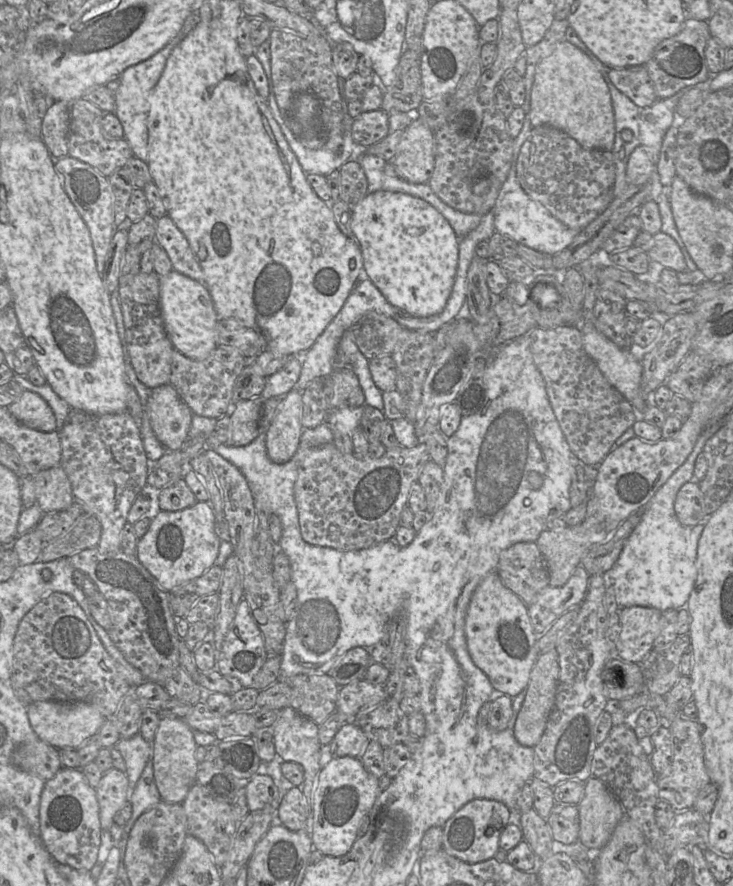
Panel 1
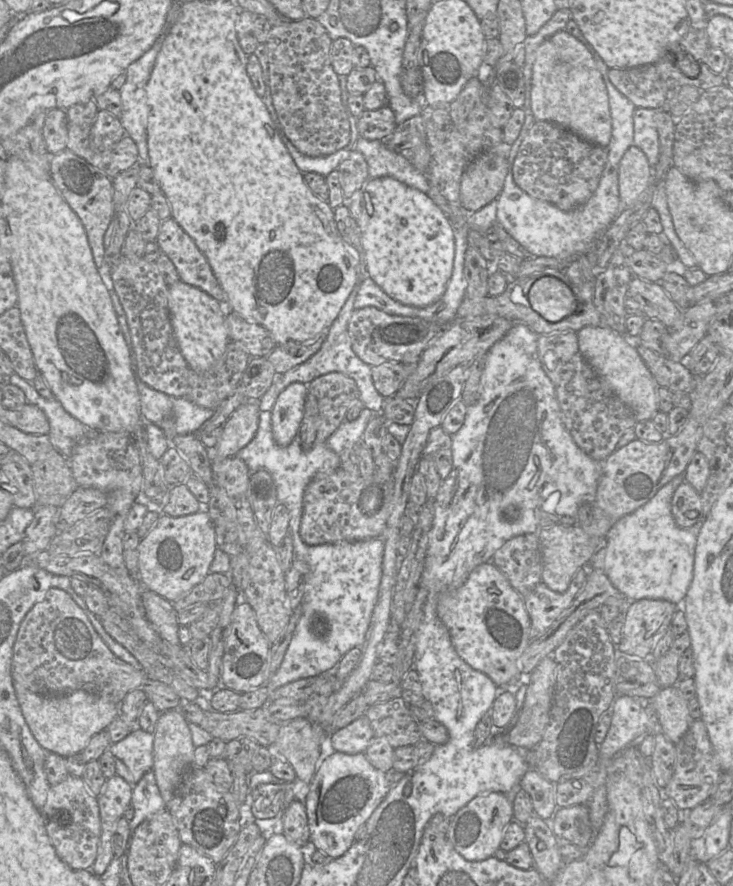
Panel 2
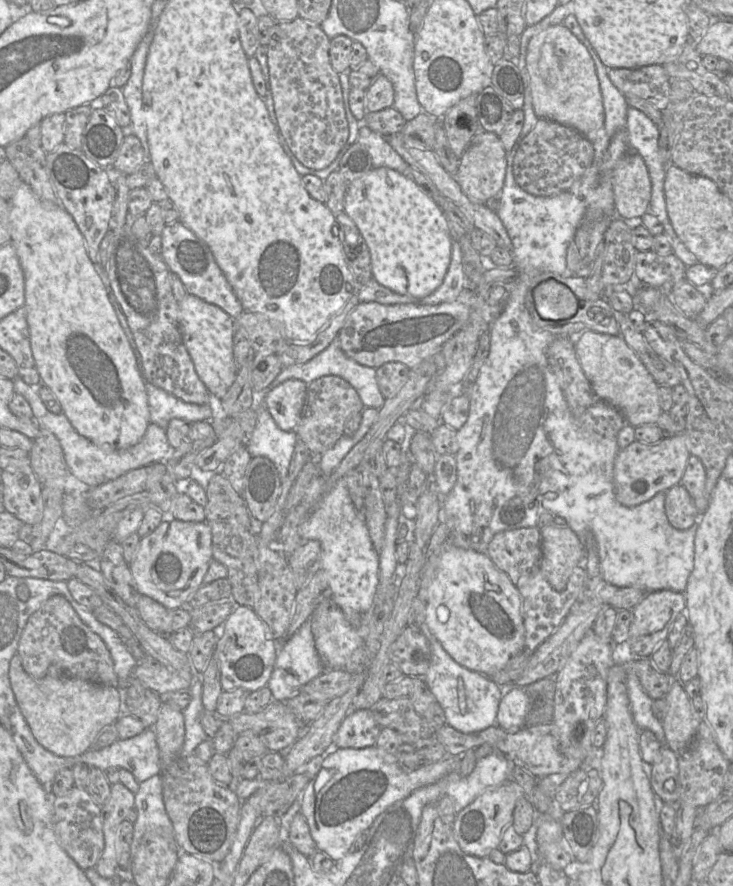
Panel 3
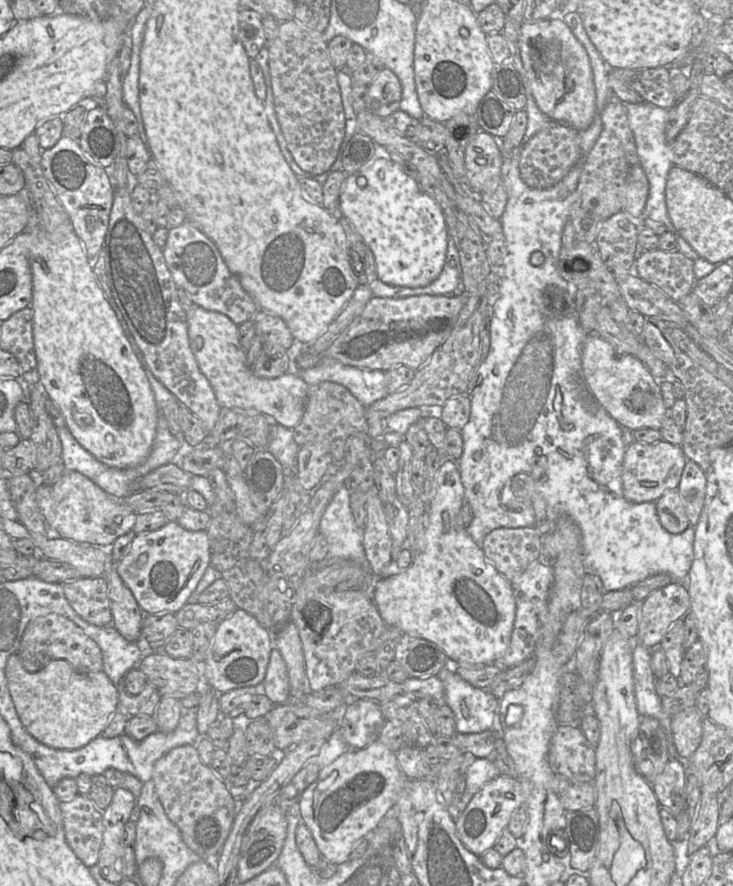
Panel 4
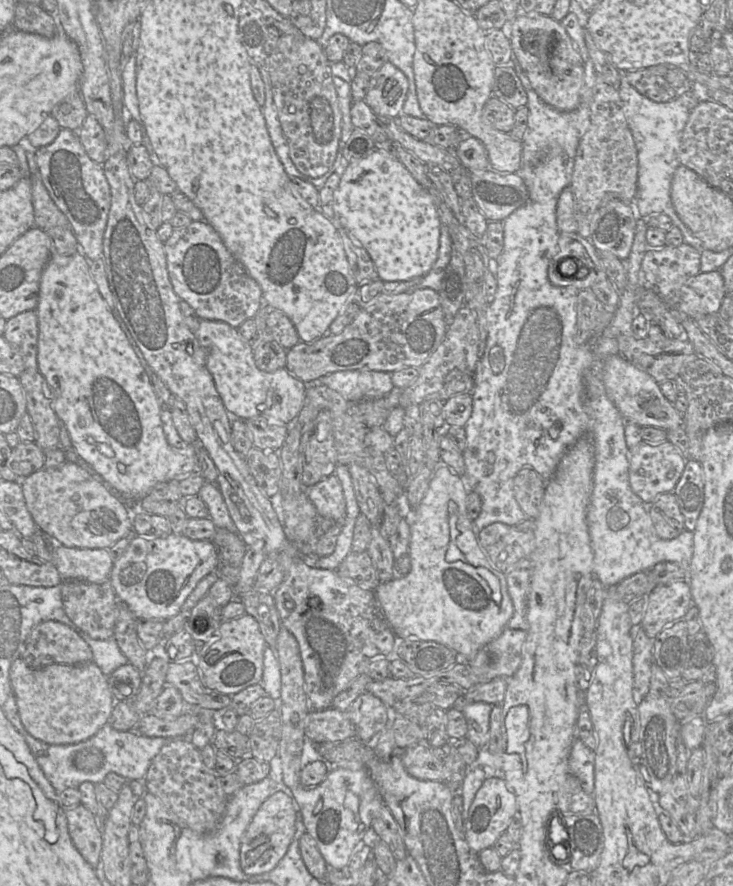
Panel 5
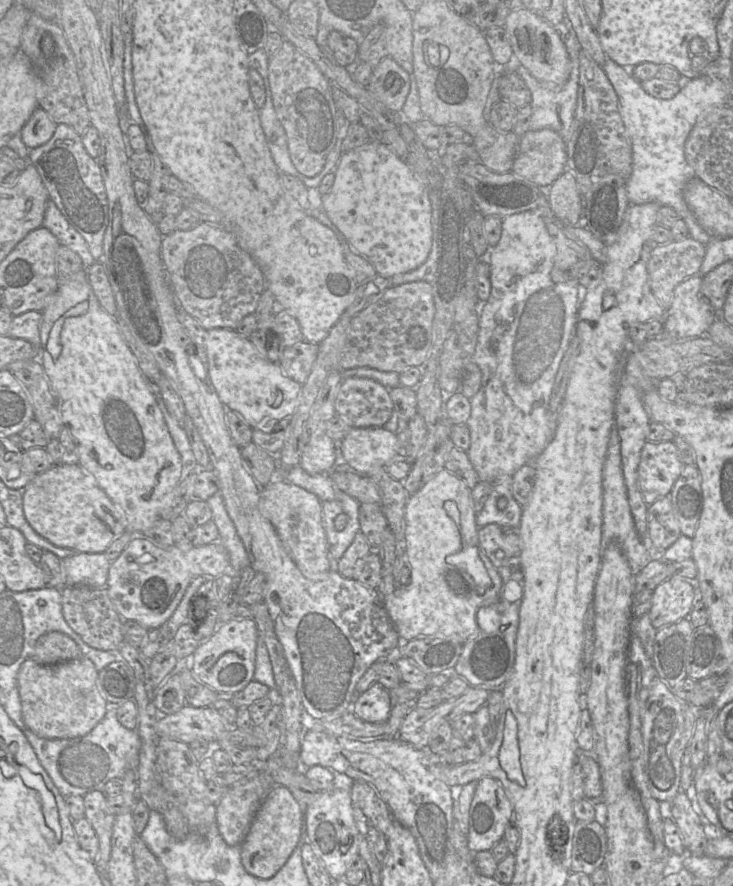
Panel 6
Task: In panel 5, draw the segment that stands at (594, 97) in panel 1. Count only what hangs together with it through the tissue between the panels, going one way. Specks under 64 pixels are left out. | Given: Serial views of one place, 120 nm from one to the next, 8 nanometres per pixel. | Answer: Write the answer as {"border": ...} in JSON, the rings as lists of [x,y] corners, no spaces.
{"border":[[[520,12],[509,24],[507,32],[514,56],[539,98],[559,111],[575,110],[580,104],[584,85],[583,61],[560,22],[551,16]]]}

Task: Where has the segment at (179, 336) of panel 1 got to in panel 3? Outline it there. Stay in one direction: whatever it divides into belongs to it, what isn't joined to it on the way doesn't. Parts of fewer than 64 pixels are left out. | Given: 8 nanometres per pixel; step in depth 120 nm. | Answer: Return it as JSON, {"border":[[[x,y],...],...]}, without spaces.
{"border":[[[189,293],[178,306],[179,331],[194,369],[208,392],[221,400],[234,383],[238,371],[233,357],[234,319],[220,307]]]}

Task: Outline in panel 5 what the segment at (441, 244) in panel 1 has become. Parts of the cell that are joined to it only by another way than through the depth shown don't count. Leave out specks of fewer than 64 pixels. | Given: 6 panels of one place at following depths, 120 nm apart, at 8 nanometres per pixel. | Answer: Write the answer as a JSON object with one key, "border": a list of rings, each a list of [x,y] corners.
{"border":[[[375,150],[364,158],[345,164],[345,169],[341,174],[339,185],[334,193],[334,212],[340,224],[351,234],[352,240],[363,246],[368,252],[375,265],[378,277],[383,282],[408,281],[424,276],[432,269],[438,258],[441,221],[433,199],[428,191],[413,178],[406,167],[395,156],[392,156],[384,150]]]}

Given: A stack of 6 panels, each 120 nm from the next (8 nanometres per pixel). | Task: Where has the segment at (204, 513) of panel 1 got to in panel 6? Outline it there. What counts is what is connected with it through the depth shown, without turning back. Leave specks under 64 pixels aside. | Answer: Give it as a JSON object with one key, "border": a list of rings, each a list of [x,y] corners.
{"border":[[[135,535],[120,556],[111,562],[107,580],[109,598],[123,620],[136,621],[149,629],[155,629],[171,617],[179,605],[189,583],[197,576],[216,578],[222,574],[237,577],[237,573],[230,566],[228,553],[224,546],[215,541],[202,546],[193,546],[188,551],[182,551],[175,545],[160,547],[142,535]]]}

